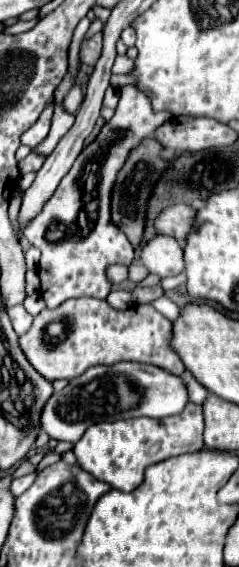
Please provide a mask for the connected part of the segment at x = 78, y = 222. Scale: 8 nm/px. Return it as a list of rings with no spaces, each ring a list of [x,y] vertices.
[[[122,90],[114,116],[102,126],[96,140],[84,146],[72,170],[60,180],[56,192],[48,198],[44,210],[40,210],[40,216],[34,216],[24,228],[22,236],[42,252],[38,274],[42,280],[42,298],[48,308],[80,296],[106,298],[112,288],[106,280],[106,266],[130,264],[134,260],[134,246],[112,224],[112,184],[116,184],[116,172],[128,160],[128,152],[140,140],[152,136],[168,118],[168,112],[152,112],[148,98],[140,90]]]

